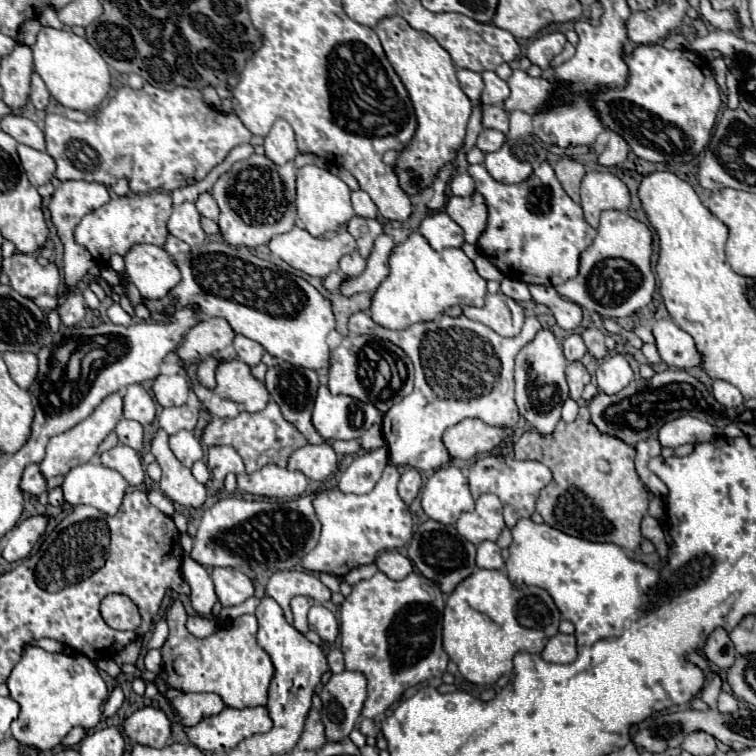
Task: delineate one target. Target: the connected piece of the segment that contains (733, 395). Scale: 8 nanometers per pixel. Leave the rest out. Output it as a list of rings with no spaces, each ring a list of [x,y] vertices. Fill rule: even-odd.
[[[714,381],[712,393],[714,393],[714,397],[716,397],[716,401],[718,401],[720,405],[732,407],[732,409],[736,409],[738,405],[742,405],[742,401],[744,401],[742,393],[740,393],[734,385],[730,385],[730,383],[726,383],[726,381]]]

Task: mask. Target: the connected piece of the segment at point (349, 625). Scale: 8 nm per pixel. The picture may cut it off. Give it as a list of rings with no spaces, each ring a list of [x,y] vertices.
[[[378,571],[372,579],[354,585],[340,611],[340,649],[346,659],[346,669],[362,671],[368,679],[368,699],[362,717],[382,723],[386,709],[408,687],[442,677],[450,661],[442,649],[442,609],[444,595],[440,587],[420,573],[392,581]]]

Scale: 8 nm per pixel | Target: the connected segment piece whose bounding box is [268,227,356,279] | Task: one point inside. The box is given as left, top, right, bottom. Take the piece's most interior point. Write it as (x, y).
(318, 257)

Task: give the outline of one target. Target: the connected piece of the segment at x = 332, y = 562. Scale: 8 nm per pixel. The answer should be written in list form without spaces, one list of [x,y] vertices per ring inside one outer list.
[[[388,463],[376,487],[366,495],[346,495],[338,489],[318,491],[312,505],[318,521],[322,523],[322,533],[318,545],[304,557],[304,569],[340,577],[350,569],[374,563],[382,551],[392,551],[406,545],[413,537],[413,519],[408,505],[398,497],[398,481],[398,467]]]

